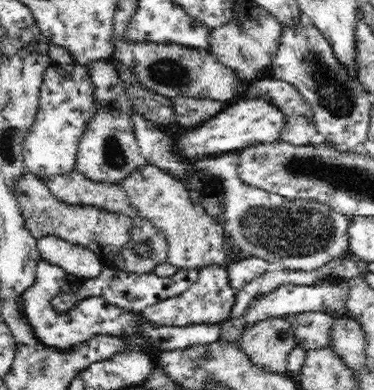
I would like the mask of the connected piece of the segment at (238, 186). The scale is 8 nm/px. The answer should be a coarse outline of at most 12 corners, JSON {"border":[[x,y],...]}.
{"border":[[235,152],[199,161],[223,186],[244,258],[316,271],[347,253],[348,216],[246,185]]}

